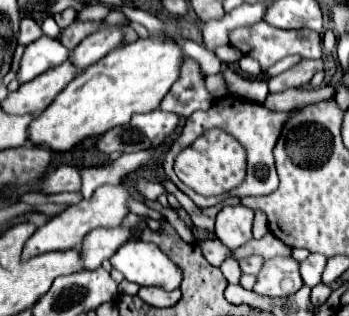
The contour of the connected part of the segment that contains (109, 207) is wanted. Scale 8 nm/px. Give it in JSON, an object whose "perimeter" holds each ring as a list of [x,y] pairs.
{"perimeter":[[[122,181],[118,185],[102,185],[102,187],[98,187],[90,199],[82,199],[80,203],[70,205],[64,213],[54,217],[50,223],[38,227],[36,233],[26,241],[22,259],[28,259],[28,257],[40,255],[40,253],[48,253],[48,251],[64,251],[64,249],[80,247],[80,243],[82,243],[82,239],[86,237],[88,231],[92,231],[96,227],[122,225],[124,217],[130,213],[128,199],[132,197],[132,191],[134,191],[134,187],[132,187],[130,181]]]}

